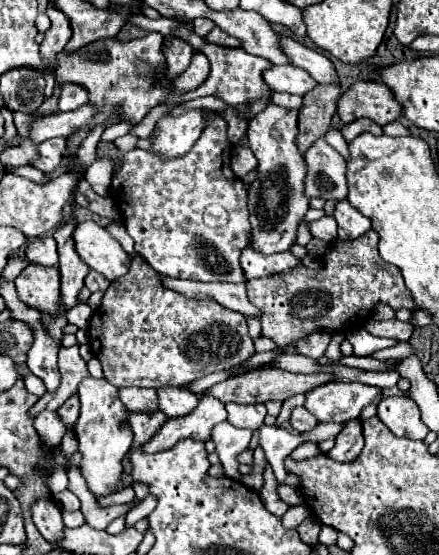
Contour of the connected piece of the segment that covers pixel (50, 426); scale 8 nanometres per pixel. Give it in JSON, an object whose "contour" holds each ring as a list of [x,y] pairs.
{"contour":[[[41,412],[41,414],[37,414],[33,426],[37,430],[41,446],[55,448],[55,446],[61,444],[61,438],[65,436],[65,428],[61,426],[61,420],[59,420],[57,412]]]}

